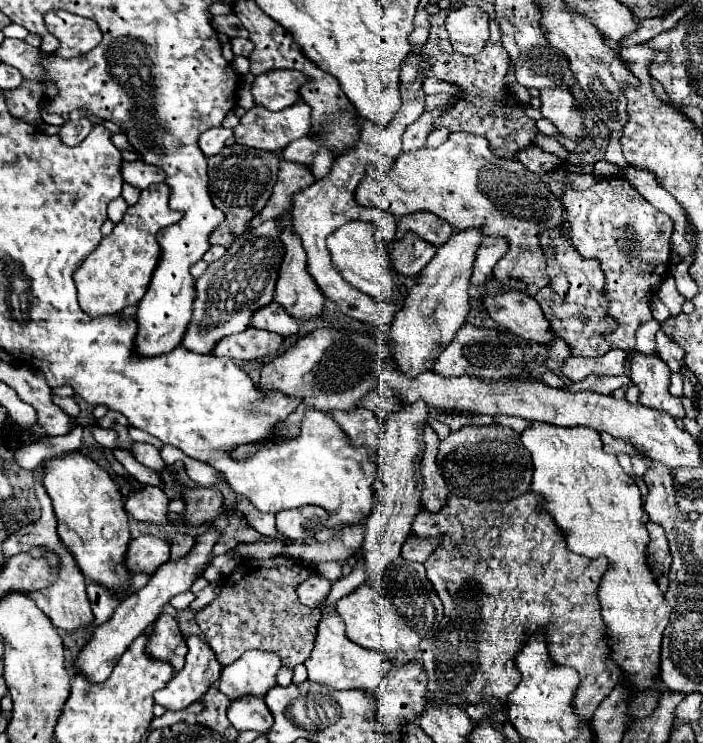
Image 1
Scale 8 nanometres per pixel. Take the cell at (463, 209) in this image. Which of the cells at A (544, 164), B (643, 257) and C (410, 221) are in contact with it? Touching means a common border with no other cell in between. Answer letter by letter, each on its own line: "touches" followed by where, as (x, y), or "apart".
A: touches (526, 167)
B: touches (564, 210)
C: touches (433, 213)

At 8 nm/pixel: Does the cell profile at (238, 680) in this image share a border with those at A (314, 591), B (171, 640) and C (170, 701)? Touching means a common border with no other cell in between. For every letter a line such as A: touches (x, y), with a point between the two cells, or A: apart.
A: apart
B: apart
C: touches (218, 676)

